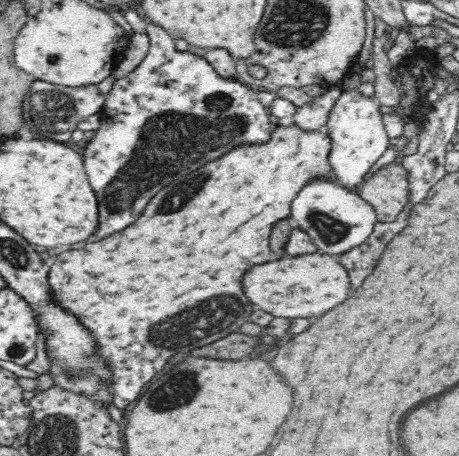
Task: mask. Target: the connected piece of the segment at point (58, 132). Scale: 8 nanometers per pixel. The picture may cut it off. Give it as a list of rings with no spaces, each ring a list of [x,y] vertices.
[[[112,77],[107,78],[100,85],[74,88],[35,79],[23,102],[24,121],[34,135],[66,143],[71,140],[72,132],[78,128],[79,122],[85,121],[91,114],[100,113],[100,106],[105,103],[112,87]]]

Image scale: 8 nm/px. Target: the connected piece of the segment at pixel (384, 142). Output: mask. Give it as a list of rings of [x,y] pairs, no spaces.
[[[357,88],[340,90],[330,116],[326,130],[333,138],[333,149],[329,154],[329,164],[337,175],[337,183],[349,190],[360,183],[370,167],[388,150],[390,140],[384,129],[384,116],[380,103],[373,96],[358,92]]]

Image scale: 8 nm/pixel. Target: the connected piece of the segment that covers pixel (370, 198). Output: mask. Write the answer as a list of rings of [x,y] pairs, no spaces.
[[[394,162],[386,165],[365,181],[359,195],[374,208],[379,224],[392,222],[407,204],[408,181],[404,169]]]

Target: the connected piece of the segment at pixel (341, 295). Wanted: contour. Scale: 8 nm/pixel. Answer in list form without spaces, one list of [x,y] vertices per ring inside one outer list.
[[[310,254],[302,258],[282,258],[262,264],[246,274],[246,294],[258,308],[278,318],[318,318],[342,304],[352,290],[348,270],[328,254]]]

